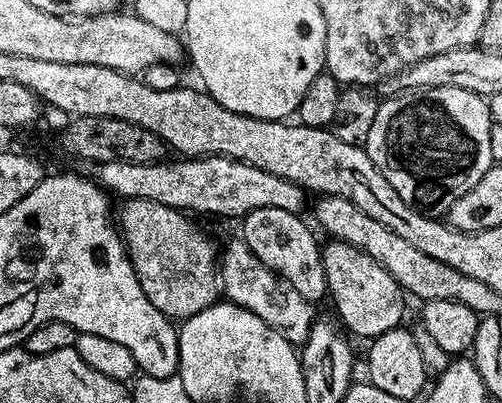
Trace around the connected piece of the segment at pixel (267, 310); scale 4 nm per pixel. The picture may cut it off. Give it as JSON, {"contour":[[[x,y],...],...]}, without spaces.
{"contour":[[[240,239],[229,241],[219,253],[219,289],[226,302],[233,302],[263,319],[271,330],[283,335],[294,347],[304,346],[309,340],[309,332],[315,320],[314,302],[308,301],[287,279],[283,279],[275,271],[268,269]]]}

